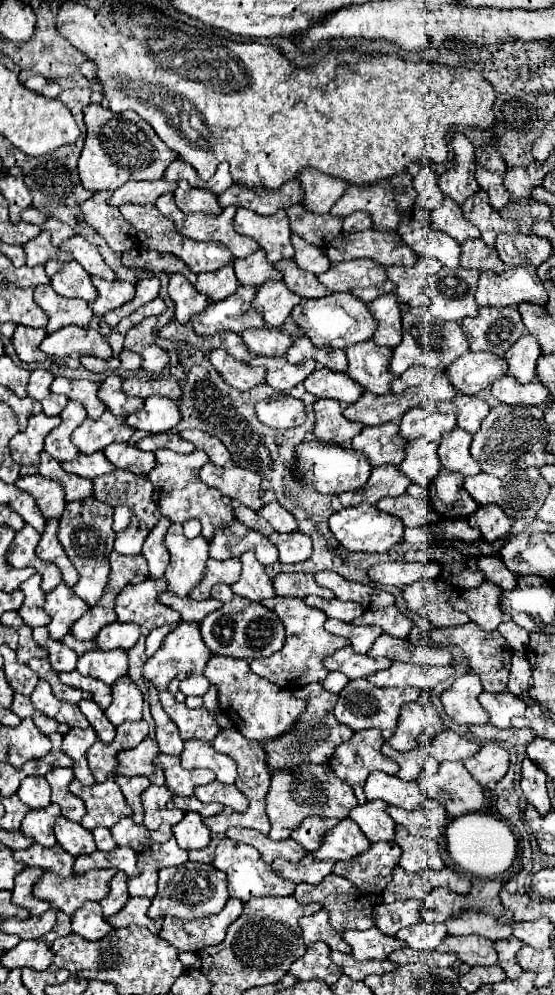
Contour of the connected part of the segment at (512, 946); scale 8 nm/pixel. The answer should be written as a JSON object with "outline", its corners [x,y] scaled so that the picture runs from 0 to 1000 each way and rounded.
{"outline":[[[917,942],[917,944],[906,944],[906,946],[892,946],[892,954],[895,954],[895,960],[899,960],[899,970],[906,972],[906,976],[914,978],[917,984],[932,984],[939,980],[939,972],[928,964],[928,958],[935,956],[942,948],[932,944],[932,942]]]}

